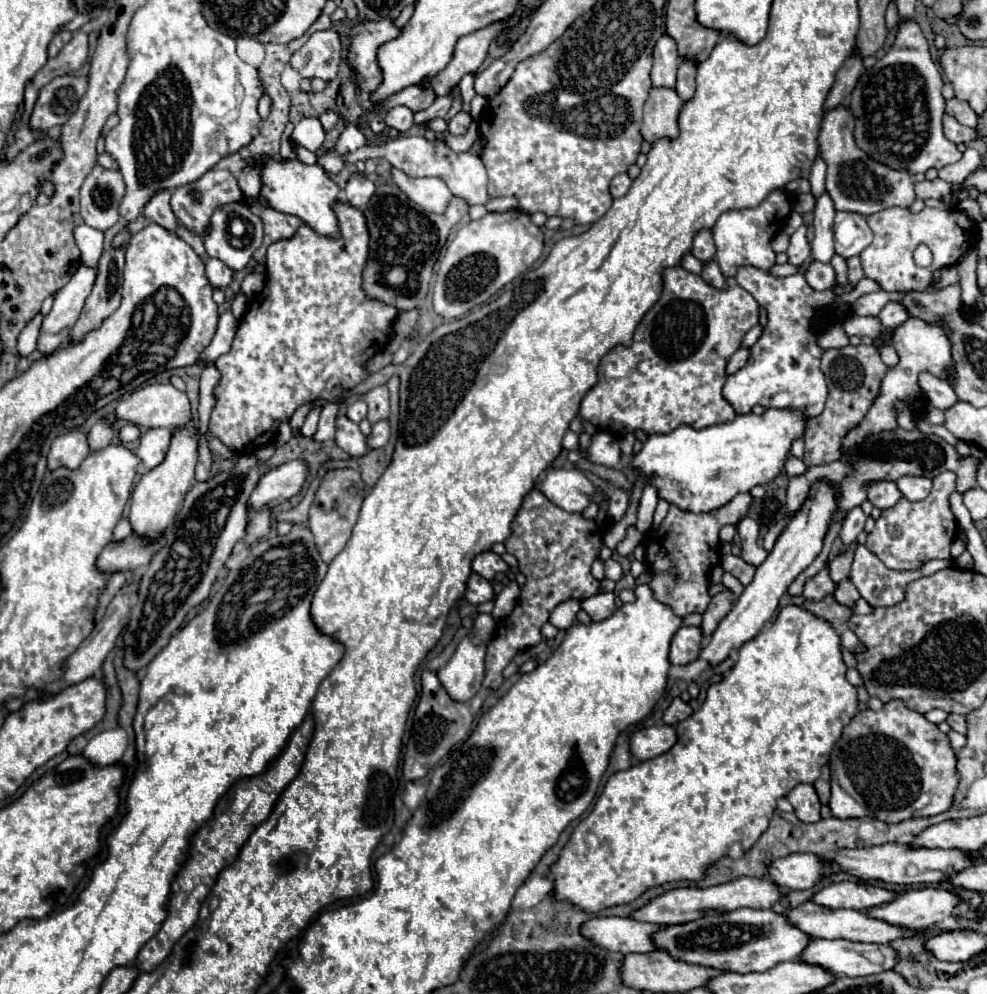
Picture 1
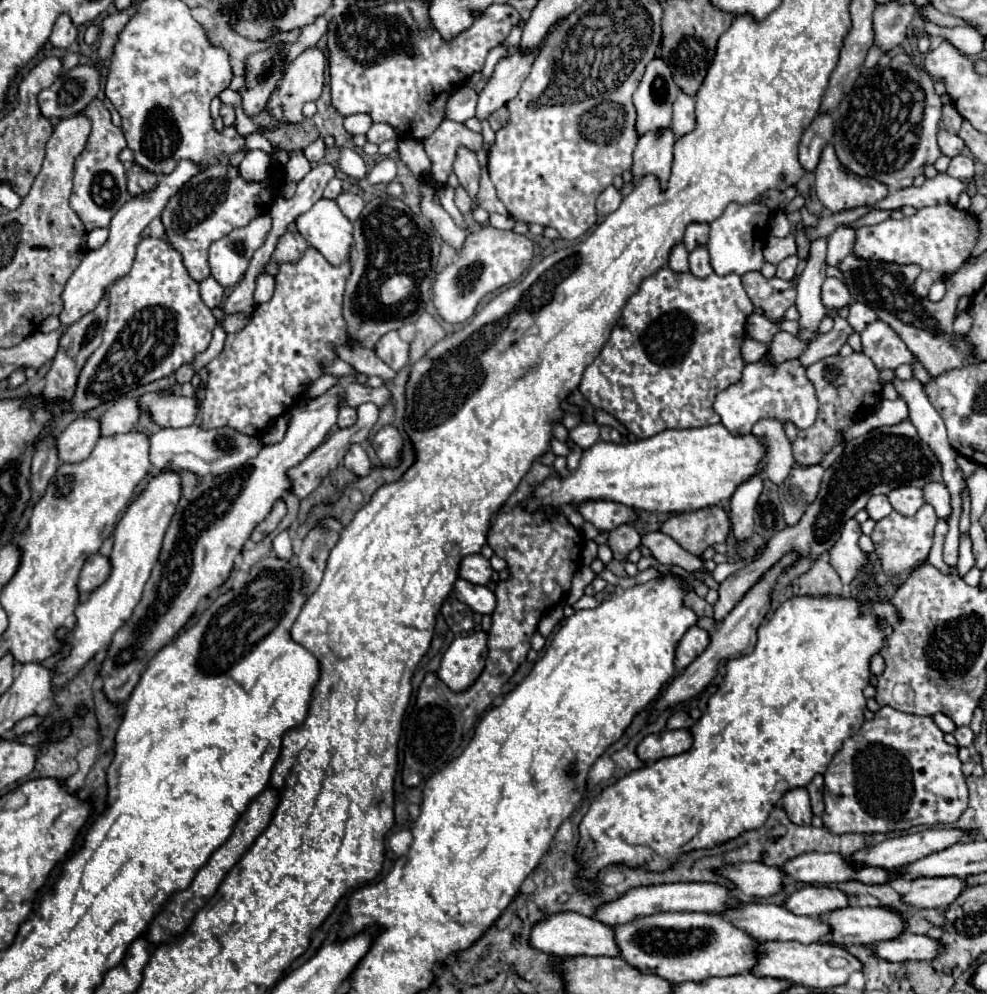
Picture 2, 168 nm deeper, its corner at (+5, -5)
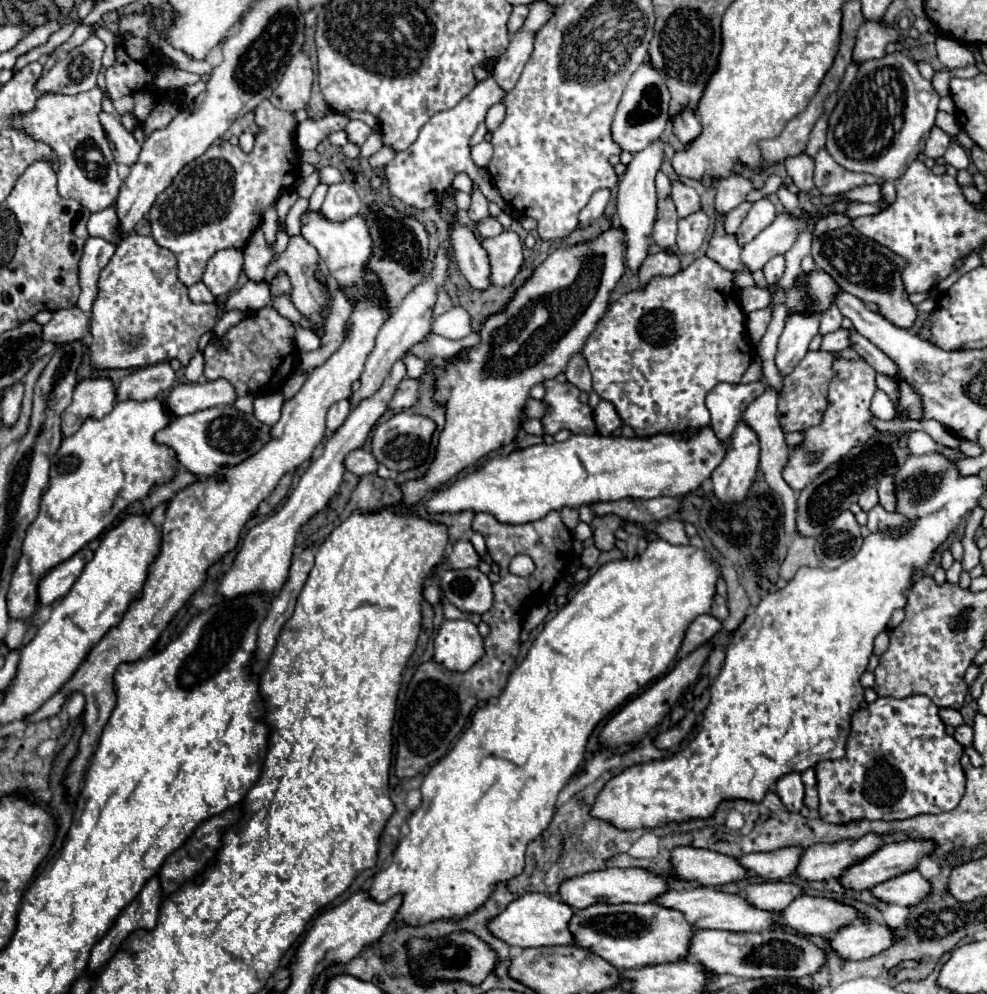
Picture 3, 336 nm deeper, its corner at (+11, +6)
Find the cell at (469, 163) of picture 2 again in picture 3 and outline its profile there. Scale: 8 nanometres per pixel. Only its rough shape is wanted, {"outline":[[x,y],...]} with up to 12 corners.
{"outline":[[473,184],[469,218],[479,222],[487,212],[487,198]]}

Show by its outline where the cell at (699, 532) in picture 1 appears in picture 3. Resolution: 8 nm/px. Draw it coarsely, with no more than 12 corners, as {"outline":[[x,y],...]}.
{"outline":[[661,520],[655,532],[671,544],[689,544],[685,522]]}

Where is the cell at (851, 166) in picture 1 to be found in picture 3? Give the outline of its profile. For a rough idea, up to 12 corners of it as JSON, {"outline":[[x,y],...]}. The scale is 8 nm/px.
{"outline":[[825,148],[815,156],[815,186],[823,196],[875,184],[847,172]]}

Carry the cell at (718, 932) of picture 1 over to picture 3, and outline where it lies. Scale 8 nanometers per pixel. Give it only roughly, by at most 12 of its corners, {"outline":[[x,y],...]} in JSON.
{"outline":[[593,904],[569,924],[573,944],[619,970],[689,956],[683,912]]}

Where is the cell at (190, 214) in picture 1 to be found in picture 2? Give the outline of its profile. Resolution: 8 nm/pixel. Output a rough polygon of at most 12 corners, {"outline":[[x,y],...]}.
{"outline":[[209,165],[163,209],[167,241],[197,283],[209,247],[263,215],[283,169],[261,183]]}

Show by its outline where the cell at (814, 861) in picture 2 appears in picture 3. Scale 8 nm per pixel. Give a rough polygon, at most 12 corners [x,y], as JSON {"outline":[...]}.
{"outline":[[805,848],[741,856],[739,864],[769,880],[797,872]]}

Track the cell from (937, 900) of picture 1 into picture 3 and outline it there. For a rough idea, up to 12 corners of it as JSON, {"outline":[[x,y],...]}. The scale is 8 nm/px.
{"outline":[[799,896],[779,922],[801,936],[829,936],[857,918],[857,908]]}

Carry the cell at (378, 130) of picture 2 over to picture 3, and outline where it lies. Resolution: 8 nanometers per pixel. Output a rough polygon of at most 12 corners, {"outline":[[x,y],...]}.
{"outline":[[349,120],[345,132],[349,142],[361,146],[371,128],[361,120]]}

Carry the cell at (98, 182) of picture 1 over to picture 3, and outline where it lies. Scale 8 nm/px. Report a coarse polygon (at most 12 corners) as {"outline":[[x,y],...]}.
{"outline":[[103,92],[47,94],[17,128],[47,142],[59,194],[89,212],[121,186]]}

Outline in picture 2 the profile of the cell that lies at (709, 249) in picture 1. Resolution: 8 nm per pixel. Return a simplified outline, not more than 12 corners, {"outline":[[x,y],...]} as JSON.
{"outline":[[707,223],[687,225],[683,243],[687,251],[705,245]]}

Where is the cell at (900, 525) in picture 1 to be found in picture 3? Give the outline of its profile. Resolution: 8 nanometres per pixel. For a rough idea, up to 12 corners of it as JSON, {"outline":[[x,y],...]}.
{"outline":[[881,504],[869,510],[867,528],[899,536],[913,520],[887,512]]}

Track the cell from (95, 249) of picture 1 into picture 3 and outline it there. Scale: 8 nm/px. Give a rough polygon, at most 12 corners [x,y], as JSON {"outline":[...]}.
{"outline":[[115,208],[91,214],[87,230],[91,236],[119,240]]}

